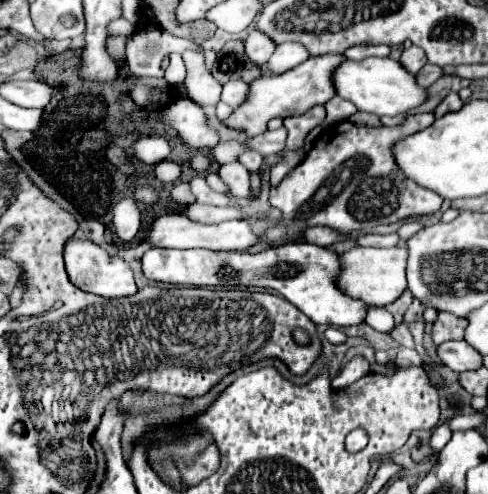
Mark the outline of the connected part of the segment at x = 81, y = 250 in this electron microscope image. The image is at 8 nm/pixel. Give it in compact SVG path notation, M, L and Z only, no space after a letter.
M70 239L64 247L64 261L66 261L66 273L78 289L86 293L100 295L104 299L118 299L118 297L130 297L136 293L136 283L130 267L124 263L124 259L116 255L108 255L102 247L98 247L92 241L86 239Z

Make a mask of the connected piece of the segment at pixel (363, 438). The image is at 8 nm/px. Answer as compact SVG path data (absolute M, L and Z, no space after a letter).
M363 429L350 432L345 439L345 447L349 452L358 452L368 443L368 435Z

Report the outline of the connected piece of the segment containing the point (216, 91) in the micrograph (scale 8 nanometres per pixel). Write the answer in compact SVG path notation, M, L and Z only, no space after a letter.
M184 51L182 58L188 69L188 75L184 81L188 87L188 97L202 105L216 105L220 99L222 85L208 71L204 53L202 51Z

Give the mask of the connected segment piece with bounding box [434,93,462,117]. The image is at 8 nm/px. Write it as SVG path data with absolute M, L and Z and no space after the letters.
M448 93L444 99L442 99L442 103L434 109L434 115L436 117L442 117L444 113L448 113L448 111L456 111L456 109L460 109L460 97L458 97L458 93Z

